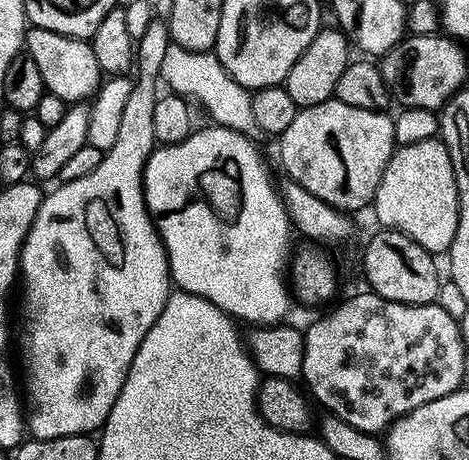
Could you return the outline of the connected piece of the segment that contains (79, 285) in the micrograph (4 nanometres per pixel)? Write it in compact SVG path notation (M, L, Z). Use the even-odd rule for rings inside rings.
M152 17L148 24L144 27L144 32L139 32L138 42L134 47L134 82L130 89L130 95L127 98L126 105L123 106L122 119L119 122L118 135L114 143L107 149L104 159L98 165L98 169L94 169L91 173L86 173L86 177L78 177L78 181L70 181L69 183L60 183L52 192L45 194L40 201L40 208L34 217L34 221L30 225L28 235L24 238L24 244L20 250L20 269L18 272L18 283L22 288L24 286L24 300L20 303L20 351L24 354L24 371L28 374L28 395L26 391L26 431L31 438L34 439L49 439L50 437L70 437L71 435L92 435L99 432L103 428L104 422L108 420L110 409L114 409L114 401L118 401L118 393L122 393L122 385L126 381L126 373L130 369L130 365L134 361L134 353L138 353L138 345L142 345L142 337L146 337L146 333L150 333L150 325L154 325L154 321L158 321L158 313L162 313L162 309L166 305L170 294L170 276L168 274L168 255L164 251L164 243L160 240L160 234L156 232L156 224L152 222L152 216L148 214L148 206L144 200L144 166L146 161L152 156L154 148L157 146L156 138L154 137L154 105L158 98L158 76L162 66L162 60L165 57L165 52L169 44L172 43L172 34L168 32L168 24L163 18Z

